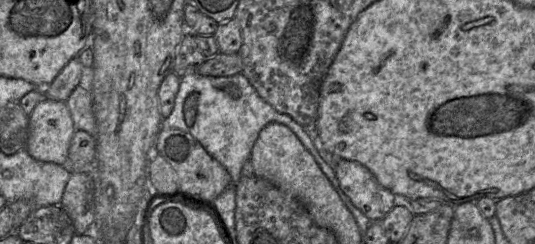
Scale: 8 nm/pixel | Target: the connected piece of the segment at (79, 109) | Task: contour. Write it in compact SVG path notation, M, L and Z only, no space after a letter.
M77 86L66 101L76 130L84 130L96 137L97 124L93 111L92 93Z

